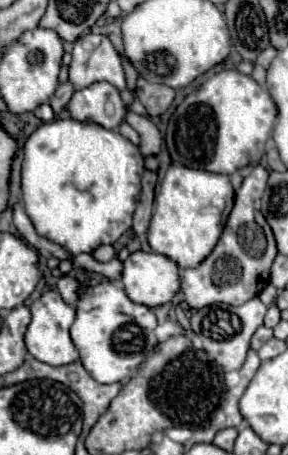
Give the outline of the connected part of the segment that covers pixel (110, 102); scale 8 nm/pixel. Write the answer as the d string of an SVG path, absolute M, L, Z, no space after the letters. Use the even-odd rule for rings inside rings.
M98 81L76 91L68 103L68 111L76 121L96 123L104 129L118 129L126 117L126 103L114 85Z

